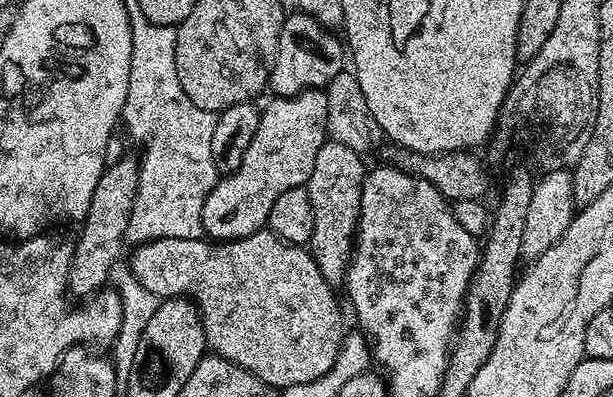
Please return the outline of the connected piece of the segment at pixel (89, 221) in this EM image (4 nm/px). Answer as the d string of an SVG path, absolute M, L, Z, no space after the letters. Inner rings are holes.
M136 157L112 161L98 179L93 199L82 221L81 238L73 246L70 274L67 276L68 291L78 298L89 298L100 291L110 279L115 259L125 246L129 216L136 201L137 183L140 182L139 163Z

